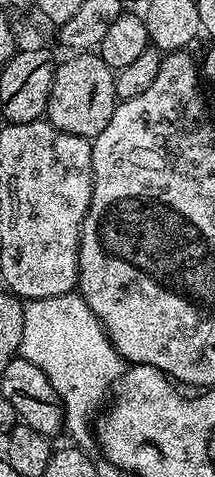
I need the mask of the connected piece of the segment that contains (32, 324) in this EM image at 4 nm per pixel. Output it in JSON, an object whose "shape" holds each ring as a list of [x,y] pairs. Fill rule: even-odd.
{"shape":[[[73,291],[46,299],[28,301],[22,319],[22,343],[19,356],[30,359],[34,367],[42,367],[46,379],[54,383],[64,405],[64,429],[79,448],[88,451],[94,445],[94,422],[105,408],[114,383],[119,382],[126,362],[113,347],[102,323],[90,307]]]}

